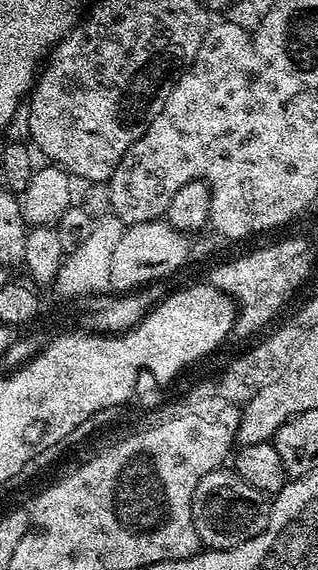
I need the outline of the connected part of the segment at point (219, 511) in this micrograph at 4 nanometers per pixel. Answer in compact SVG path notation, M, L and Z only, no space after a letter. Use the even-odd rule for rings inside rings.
M221 466L206 474L194 490L192 517L201 545L208 550L233 548L268 529L270 500L254 490L235 470Z

